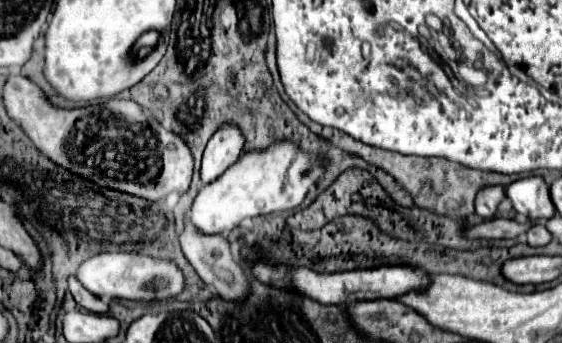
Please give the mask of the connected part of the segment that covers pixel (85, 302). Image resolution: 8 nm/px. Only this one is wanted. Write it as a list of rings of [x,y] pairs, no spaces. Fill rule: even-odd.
[[[75,275],[69,277],[69,291],[71,291],[73,299],[75,299],[81,307],[85,307],[87,311],[91,311],[91,313],[107,313],[107,311],[109,311],[107,301],[103,301],[101,297],[89,293],[87,289],[83,289],[83,285],[79,285],[79,281],[77,281]]]

